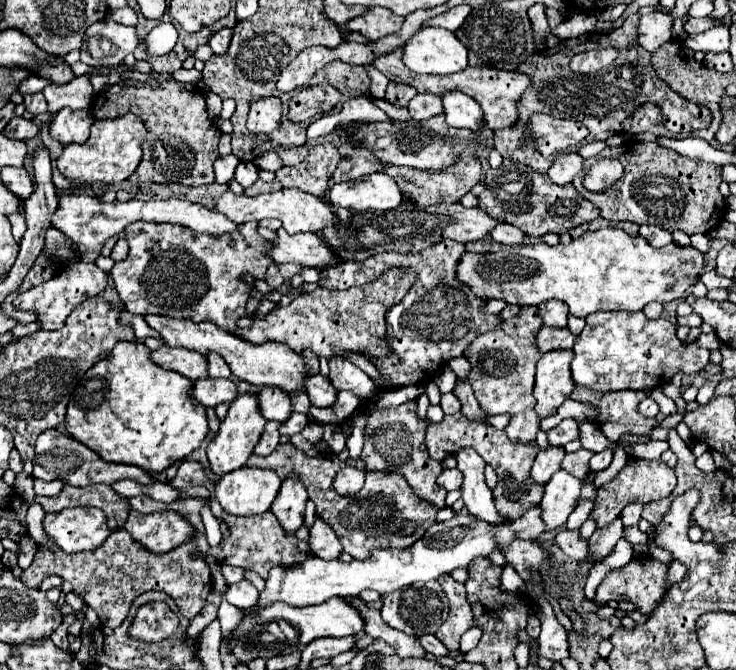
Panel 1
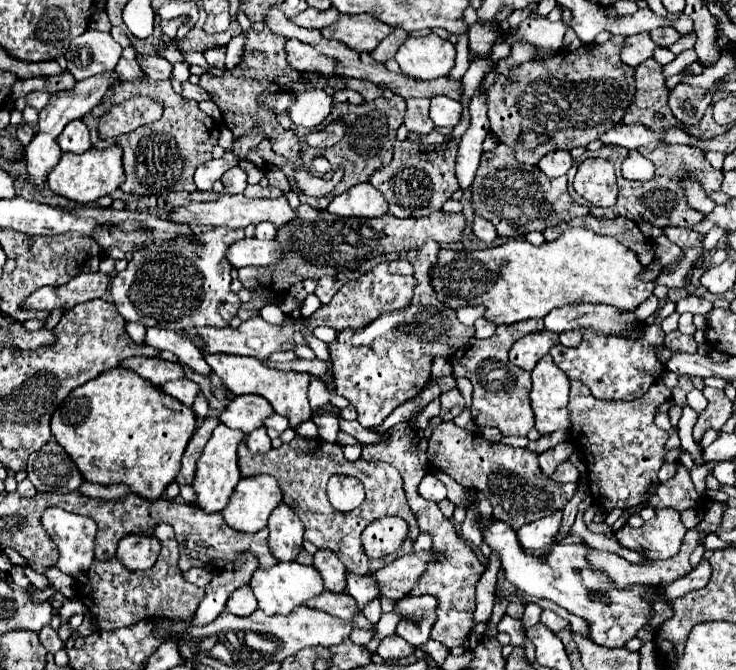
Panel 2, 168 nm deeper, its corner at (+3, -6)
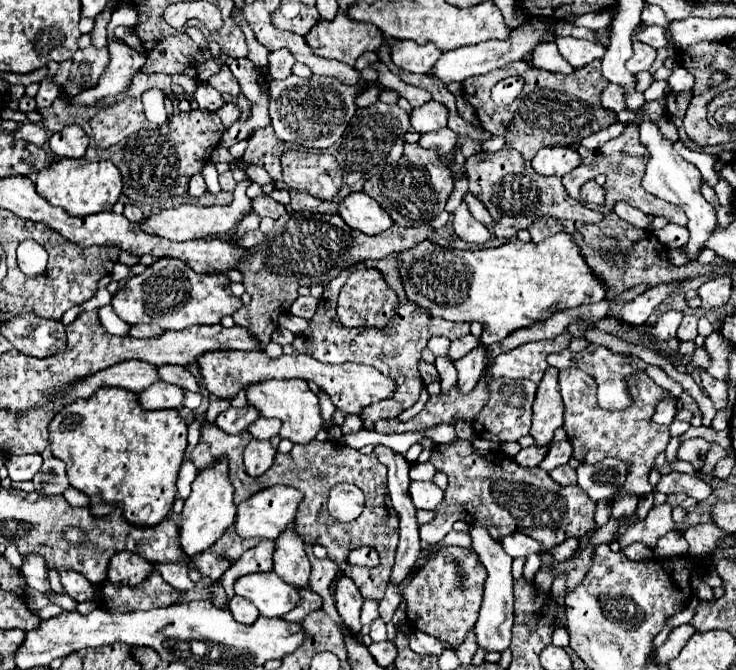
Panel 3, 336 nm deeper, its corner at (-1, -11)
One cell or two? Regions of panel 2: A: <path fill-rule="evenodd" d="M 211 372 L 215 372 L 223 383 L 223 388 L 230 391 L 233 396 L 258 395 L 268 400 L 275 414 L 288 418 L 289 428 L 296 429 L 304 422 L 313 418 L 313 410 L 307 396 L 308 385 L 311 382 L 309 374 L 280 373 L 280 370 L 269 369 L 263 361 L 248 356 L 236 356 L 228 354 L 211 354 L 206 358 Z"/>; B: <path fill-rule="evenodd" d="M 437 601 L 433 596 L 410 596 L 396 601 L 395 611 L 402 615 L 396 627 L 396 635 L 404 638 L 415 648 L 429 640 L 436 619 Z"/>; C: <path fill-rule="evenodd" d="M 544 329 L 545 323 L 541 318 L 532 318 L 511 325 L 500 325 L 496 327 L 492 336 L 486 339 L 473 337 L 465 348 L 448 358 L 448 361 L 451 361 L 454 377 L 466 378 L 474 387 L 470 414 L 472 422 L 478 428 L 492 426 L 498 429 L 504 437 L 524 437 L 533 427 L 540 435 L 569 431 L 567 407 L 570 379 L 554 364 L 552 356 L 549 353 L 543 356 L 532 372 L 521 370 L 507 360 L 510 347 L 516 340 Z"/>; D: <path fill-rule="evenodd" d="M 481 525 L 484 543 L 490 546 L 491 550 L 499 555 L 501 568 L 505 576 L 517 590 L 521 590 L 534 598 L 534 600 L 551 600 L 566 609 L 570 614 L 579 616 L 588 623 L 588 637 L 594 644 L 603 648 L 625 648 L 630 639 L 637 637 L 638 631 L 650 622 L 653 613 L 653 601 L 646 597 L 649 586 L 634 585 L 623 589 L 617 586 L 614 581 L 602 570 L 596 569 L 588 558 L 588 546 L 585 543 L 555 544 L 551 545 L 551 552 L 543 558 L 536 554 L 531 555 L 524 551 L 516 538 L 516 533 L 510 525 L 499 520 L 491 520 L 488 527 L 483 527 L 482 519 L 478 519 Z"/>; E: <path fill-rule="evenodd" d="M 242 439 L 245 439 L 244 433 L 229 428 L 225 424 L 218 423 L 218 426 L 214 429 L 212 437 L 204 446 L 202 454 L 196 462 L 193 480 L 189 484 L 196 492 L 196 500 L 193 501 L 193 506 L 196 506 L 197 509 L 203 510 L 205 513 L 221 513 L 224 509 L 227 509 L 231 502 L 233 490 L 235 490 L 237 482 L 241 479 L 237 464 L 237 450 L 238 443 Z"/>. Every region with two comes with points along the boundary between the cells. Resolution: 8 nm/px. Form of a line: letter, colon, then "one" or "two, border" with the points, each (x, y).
A: one
B: one
C: two, border (531, 372), (531, 387), (528, 398), (535, 426)
D: one
E: one

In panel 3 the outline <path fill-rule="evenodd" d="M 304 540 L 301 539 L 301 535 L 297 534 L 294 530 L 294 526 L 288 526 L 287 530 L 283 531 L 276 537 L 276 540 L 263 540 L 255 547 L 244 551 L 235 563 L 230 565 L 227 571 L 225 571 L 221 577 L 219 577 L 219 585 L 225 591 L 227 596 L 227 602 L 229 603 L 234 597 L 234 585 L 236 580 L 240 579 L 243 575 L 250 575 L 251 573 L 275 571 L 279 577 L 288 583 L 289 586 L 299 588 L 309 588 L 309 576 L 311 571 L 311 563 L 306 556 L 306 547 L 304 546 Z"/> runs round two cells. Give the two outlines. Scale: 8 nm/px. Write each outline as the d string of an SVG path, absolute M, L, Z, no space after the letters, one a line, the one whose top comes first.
M288 526L276 537L273 552L273 570L289 586L309 588L311 563L306 556L306 547L294 526Z
M263 540L255 547L244 551L238 560L219 577L219 585L224 589L228 603L234 597L234 585L241 576L273 571L274 550L275 540Z

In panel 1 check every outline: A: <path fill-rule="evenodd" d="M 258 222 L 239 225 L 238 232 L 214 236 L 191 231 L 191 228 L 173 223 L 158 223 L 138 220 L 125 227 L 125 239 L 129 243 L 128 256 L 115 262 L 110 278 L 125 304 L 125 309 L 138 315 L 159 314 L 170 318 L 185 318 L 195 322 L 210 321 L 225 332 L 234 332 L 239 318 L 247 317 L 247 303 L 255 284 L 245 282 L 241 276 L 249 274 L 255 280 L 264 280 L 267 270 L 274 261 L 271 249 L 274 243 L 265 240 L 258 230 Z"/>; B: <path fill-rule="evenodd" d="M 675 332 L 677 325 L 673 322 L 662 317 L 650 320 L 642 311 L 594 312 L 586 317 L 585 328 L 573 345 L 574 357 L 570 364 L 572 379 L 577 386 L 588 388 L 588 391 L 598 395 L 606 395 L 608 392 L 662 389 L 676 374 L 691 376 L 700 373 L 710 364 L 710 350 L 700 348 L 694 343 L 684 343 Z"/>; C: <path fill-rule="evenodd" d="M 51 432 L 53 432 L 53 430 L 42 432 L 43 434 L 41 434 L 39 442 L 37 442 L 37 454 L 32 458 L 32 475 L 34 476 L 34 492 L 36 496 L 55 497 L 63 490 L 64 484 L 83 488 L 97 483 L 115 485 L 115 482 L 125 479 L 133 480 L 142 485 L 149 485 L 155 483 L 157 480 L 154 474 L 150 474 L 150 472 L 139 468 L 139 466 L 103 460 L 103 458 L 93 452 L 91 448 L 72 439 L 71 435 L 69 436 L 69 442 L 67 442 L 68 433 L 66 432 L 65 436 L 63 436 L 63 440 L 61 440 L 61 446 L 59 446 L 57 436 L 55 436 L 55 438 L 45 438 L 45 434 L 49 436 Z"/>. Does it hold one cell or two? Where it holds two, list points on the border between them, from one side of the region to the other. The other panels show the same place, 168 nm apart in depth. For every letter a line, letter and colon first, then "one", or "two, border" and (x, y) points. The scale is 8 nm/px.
A: one
B: one
C: two, border (34, 479), (58, 479), (64, 483)

